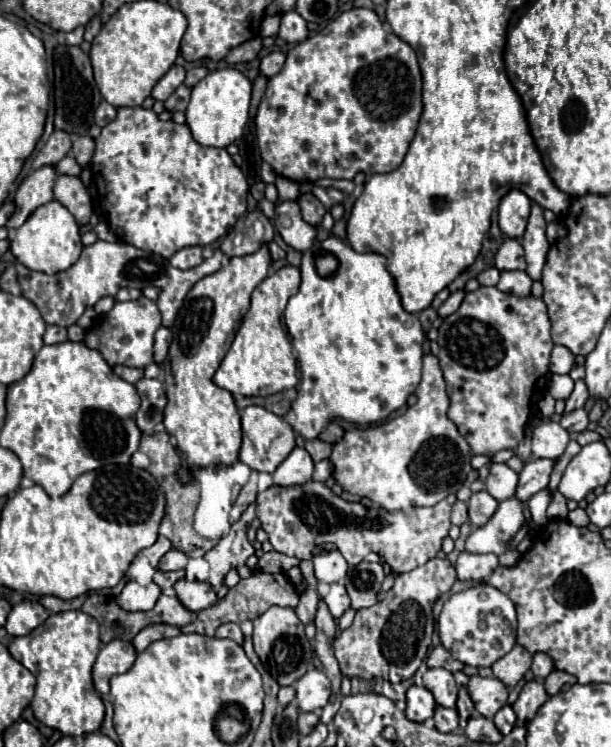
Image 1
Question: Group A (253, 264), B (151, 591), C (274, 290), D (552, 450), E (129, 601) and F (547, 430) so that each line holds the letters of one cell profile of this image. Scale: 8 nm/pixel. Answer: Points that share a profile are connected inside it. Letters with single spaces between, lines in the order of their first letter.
A
B E
C
D F

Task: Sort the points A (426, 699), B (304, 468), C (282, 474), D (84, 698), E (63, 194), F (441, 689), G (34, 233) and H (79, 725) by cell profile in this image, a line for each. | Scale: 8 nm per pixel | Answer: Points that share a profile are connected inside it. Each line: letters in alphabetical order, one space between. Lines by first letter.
A
B C
D H
E
F
G

